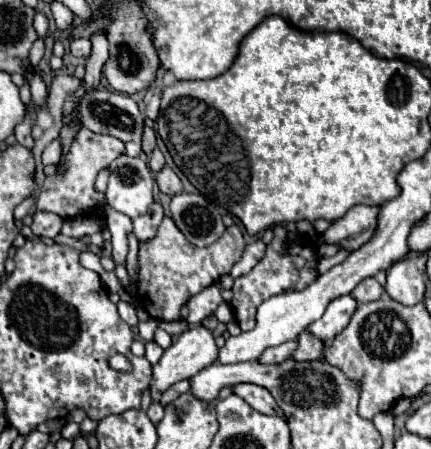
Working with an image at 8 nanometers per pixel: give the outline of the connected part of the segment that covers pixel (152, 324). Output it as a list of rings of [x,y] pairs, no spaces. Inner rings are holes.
[[[155,320],[139,322],[139,336],[141,336],[141,340],[145,340],[145,342],[153,340],[153,332],[155,332],[155,328],[157,328],[157,322],[155,322]]]

